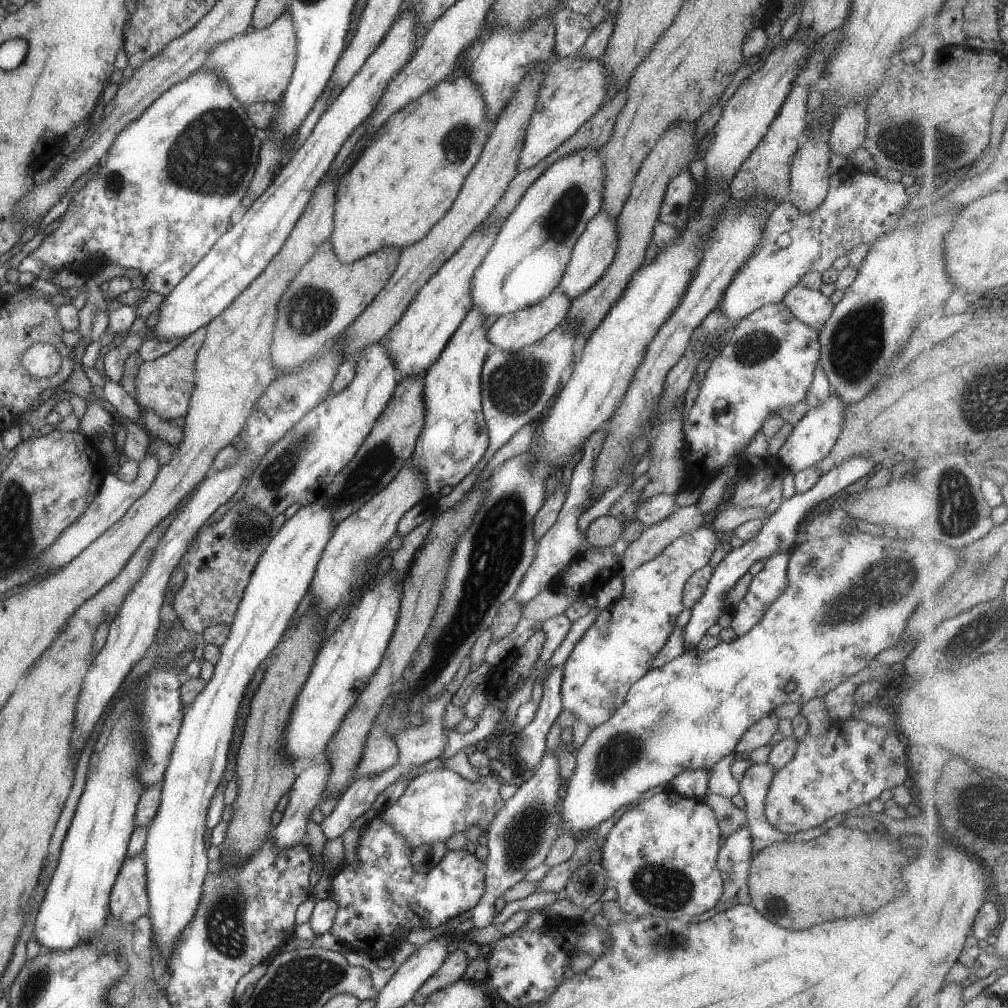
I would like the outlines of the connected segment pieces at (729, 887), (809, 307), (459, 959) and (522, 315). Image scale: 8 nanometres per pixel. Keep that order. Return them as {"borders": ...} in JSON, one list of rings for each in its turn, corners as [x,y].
{"borders":[[[[747,824],[727,838],[717,856],[717,867],[723,881],[723,895],[715,907],[694,915],[687,919],[688,922],[697,923],[708,920],[716,913],[737,904],[751,904],[747,882],[753,858],[752,843],[753,836]]],[[[799,284],[793,286],[782,300],[790,312],[800,321],[820,332],[830,318],[834,304],[820,290],[815,291]]],[[[463,947],[451,952],[444,962],[441,962],[440,968],[437,968],[436,972],[417,990],[418,994],[427,998],[432,992],[454,984],[463,978],[468,965],[469,961]]],[[[554,290],[544,300],[538,301],[532,306],[500,315],[487,332],[487,337],[496,348],[506,352],[516,352],[520,348],[544,338],[553,328],[556,328],[567,318],[570,307],[571,298],[567,297],[564,292]]]]}

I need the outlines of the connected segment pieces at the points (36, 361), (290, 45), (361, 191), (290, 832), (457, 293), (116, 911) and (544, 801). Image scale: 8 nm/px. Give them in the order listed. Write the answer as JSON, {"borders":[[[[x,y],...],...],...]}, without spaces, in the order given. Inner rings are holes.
{"borders":[[[[36,343],[25,350],[21,362],[33,377],[54,376],[61,367],[62,355],[50,343]]],[[[286,10],[266,28],[250,29],[218,43],[200,69],[211,70],[224,79],[236,100],[244,106],[264,101],[276,103],[287,89],[297,61],[296,31],[292,13]]],[[[455,73],[448,78],[441,80],[436,86],[429,91],[426,91],[416,100],[409,102],[403,109],[400,109],[395,115],[390,117],[382,126],[381,129],[373,134],[368,142],[358,148],[357,153],[351,159],[338,178],[336,200],[334,205],[334,228],[331,241],[334,254],[338,257],[341,263],[355,263],[357,260],[368,256],[371,252],[377,251],[382,247],[398,247],[405,249],[411,244],[418,242],[428,234],[428,231],[452,208],[464,181],[470,171],[478,162],[479,156],[484,150],[488,136],[491,134],[490,122],[485,117],[485,102],[475,82],[472,82],[468,77]]],[[[330,759],[322,764],[314,763],[292,783],[288,792],[288,806],[270,834],[281,851],[306,840],[306,824],[311,819],[312,810],[324,799],[324,789],[331,774],[330,766]]],[[[484,221],[481,229],[473,230],[440,270],[425,282],[416,298],[404,311],[402,318],[381,338],[380,342],[393,356],[395,369],[401,372],[401,378],[426,373],[427,368],[440,356],[449,338],[452,338],[460,323],[466,318],[473,306],[471,299],[473,276],[492,248],[502,225],[502,221],[496,221],[491,225],[487,225]]],[[[140,851],[135,857],[126,857],[118,873],[115,885],[109,896],[110,914],[123,923],[133,923],[138,917],[149,912],[149,896],[147,891],[147,858]]],[[[560,743],[553,750],[543,754],[542,760],[539,765],[531,773],[520,777],[518,780],[518,788],[516,793],[511,798],[507,799],[502,803],[502,806],[496,811],[492,822],[488,825],[488,856],[485,860],[487,866],[487,873],[485,876],[485,893],[482,898],[478,901],[478,904],[470,910],[474,926],[484,927],[492,924],[493,918],[496,916],[494,911],[495,900],[503,896],[503,894],[517,882],[524,880],[524,876],[530,872],[533,868],[536,868],[539,864],[545,861],[545,858],[550,852],[552,843],[555,838],[561,834],[561,816],[558,812],[562,810],[560,798],[560,788],[562,788],[562,775],[559,769],[559,753],[574,753],[573,745]]]]}

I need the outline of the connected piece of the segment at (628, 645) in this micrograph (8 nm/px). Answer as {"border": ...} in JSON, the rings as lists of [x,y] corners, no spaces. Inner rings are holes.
{"border":[[[700,527],[679,536],[656,558],[639,566],[624,581],[624,594],[618,604],[604,607],[592,625],[574,646],[570,656],[563,664],[561,680],[561,699],[563,710],[574,712],[577,719],[586,722],[590,728],[596,728],[606,722],[624,702],[632,684],[640,680],[649,670],[654,657],[666,644],[670,633],[675,629],[674,622],[682,610],[683,590],[686,581],[697,570],[706,566],[720,541],[712,529]]]}

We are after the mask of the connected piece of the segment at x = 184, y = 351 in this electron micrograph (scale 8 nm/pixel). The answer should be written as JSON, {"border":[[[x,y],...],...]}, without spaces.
{"border":[[[207,325],[201,326],[168,354],[142,363],[135,382],[137,391],[135,402],[140,410],[154,411],[161,419],[171,422],[180,416],[185,416],[195,384],[196,357],[206,335]]]}

